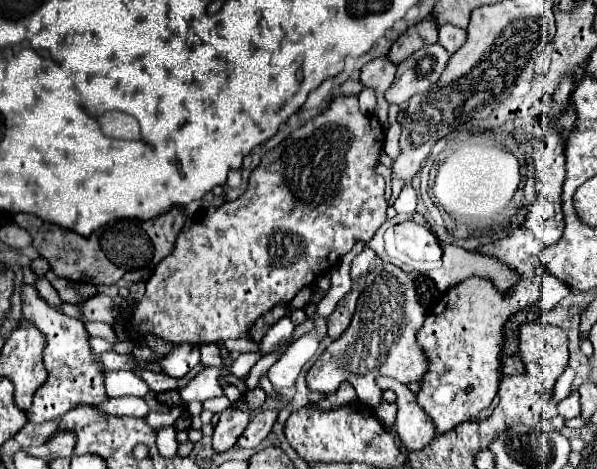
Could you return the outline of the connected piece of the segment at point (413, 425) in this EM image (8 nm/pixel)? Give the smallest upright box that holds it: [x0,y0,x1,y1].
[382,377,436,451]

